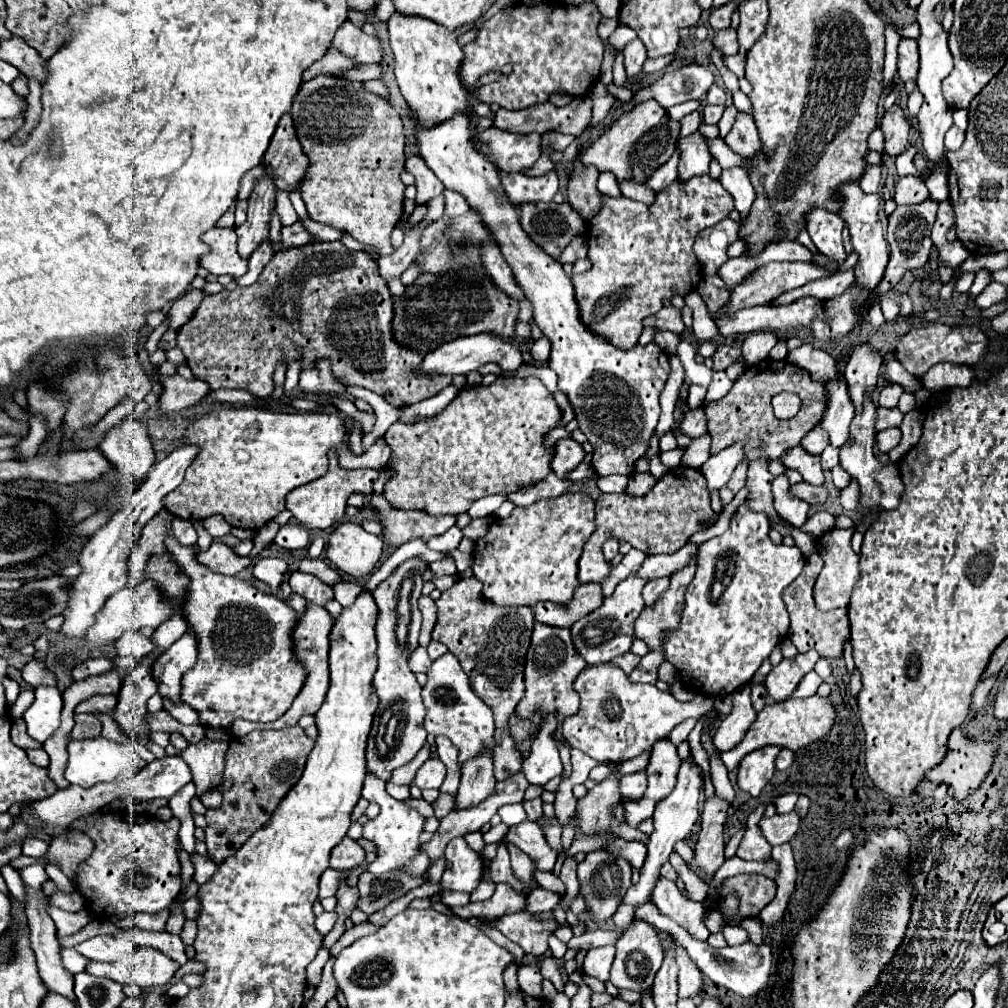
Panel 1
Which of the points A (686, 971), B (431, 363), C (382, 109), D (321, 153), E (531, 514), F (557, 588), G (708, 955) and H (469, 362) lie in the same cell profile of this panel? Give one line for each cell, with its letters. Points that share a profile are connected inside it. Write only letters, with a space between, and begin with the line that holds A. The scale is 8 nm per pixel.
A
B H
C D
E F
G

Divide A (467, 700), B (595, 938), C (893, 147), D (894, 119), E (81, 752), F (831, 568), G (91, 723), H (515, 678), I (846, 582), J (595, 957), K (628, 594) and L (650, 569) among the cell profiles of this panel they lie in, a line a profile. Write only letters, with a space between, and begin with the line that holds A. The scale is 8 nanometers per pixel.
A
B
C D
E
F I
G
H
J
K
L

